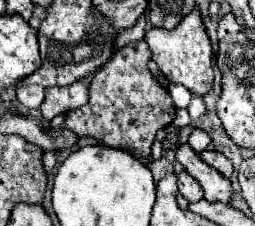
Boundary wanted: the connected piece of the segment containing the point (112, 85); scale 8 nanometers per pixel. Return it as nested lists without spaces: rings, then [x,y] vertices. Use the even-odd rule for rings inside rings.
[[[145,41],[129,43],[127,47],[117,49],[107,65],[95,73],[89,85],[89,103],[69,111],[65,127],[79,137],[91,137],[101,145],[125,149],[135,157],[151,155],[155,133],[169,127],[175,119],[175,105],[167,89],[147,69],[149,61],[151,49]]]

